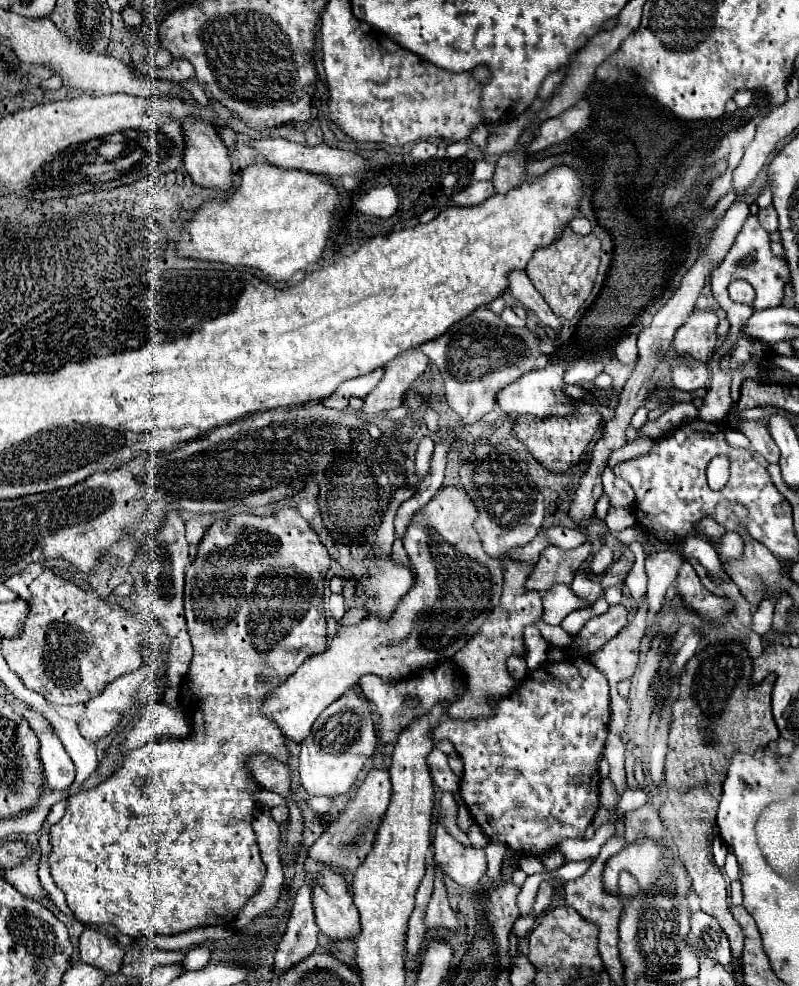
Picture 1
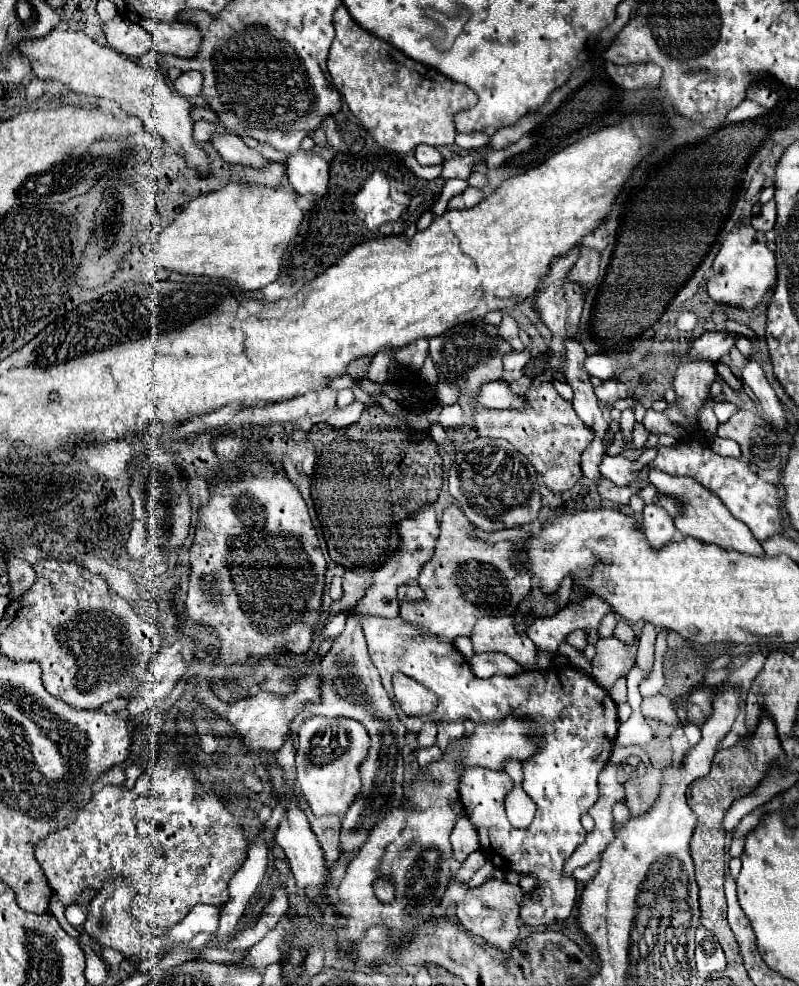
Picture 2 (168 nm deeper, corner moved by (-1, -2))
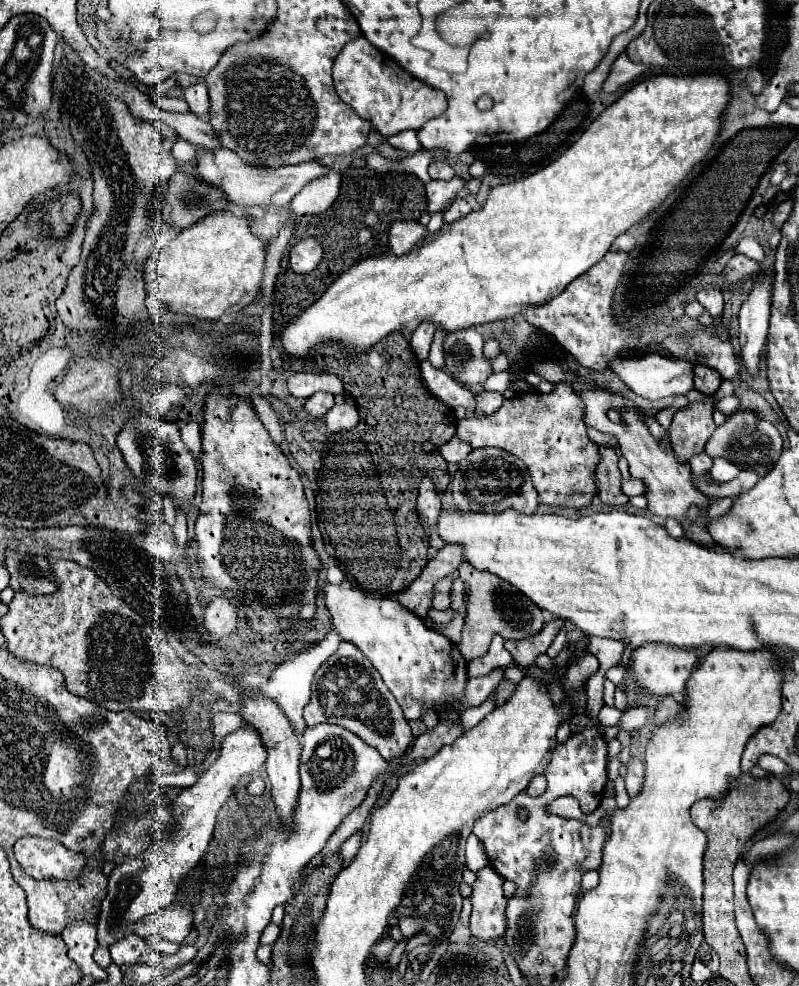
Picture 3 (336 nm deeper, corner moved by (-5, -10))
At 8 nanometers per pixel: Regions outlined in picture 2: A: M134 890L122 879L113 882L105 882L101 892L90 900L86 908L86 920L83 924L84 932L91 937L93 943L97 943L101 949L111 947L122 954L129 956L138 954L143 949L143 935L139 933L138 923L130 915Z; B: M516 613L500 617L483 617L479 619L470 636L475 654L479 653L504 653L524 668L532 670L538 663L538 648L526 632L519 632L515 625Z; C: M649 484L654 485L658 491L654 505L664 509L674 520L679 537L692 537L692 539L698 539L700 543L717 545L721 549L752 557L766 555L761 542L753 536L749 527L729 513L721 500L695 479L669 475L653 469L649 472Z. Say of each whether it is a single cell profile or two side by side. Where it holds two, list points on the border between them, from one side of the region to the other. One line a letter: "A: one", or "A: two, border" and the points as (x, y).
A: one
B: one
C: two, border (658, 492), (669, 494), (682, 503), (682, 513), (674, 520)

